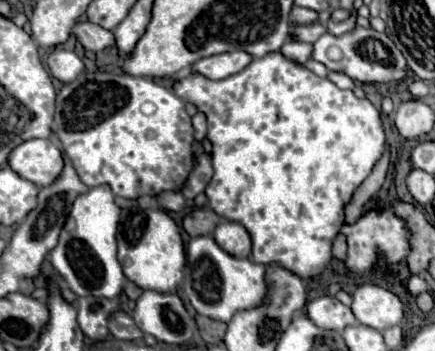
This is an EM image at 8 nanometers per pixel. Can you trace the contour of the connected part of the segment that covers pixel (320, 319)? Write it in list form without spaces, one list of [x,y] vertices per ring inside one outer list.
[[[328,295],[310,301],[306,305],[306,311],[308,311],[308,317],[312,319],[312,323],[316,323],[322,329],[342,331],[344,327],[358,323],[350,307],[340,303],[336,297],[328,297]]]

